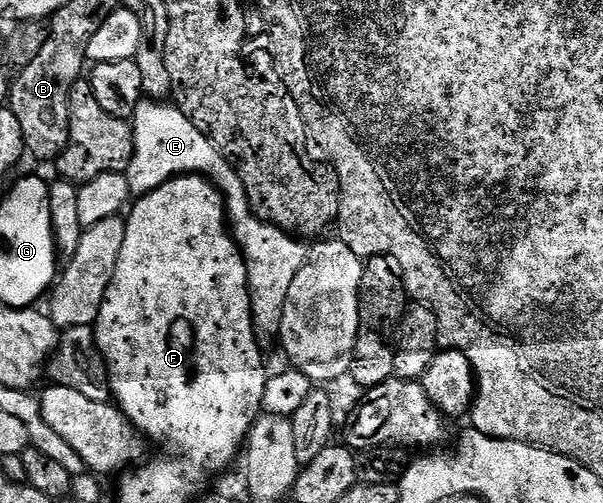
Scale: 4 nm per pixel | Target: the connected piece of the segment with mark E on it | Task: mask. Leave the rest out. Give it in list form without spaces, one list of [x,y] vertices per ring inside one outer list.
[[[150,99],[140,101],[133,114],[133,128],[135,131],[135,150],[126,174],[131,192],[136,198],[145,196],[149,191],[161,187],[167,181],[173,180],[174,177],[188,175],[206,177],[222,193],[223,203],[227,206],[227,219],[230,228],[233,230],[235,242],[238,243],[244,259],[247,260],[247,286],[251,292],[251,321],[255,325],[255,335],[260,342],[274,342],[281,331],[281,315],[285,315],[285,295],[289,295],[289,286],[293,283],[293,279],[297,279],[297,271],[301,271],[301,267],[307,262],[308,246],[300,243],[285,230],[278,229],[270,221],[263,221],[251,210],[251,204],[247,198],[247,188],[239,177],[238,168],[228,158],[224,157],[214,141],[202,129],[198,129],[190,116],[182,113],[174,104]]]

